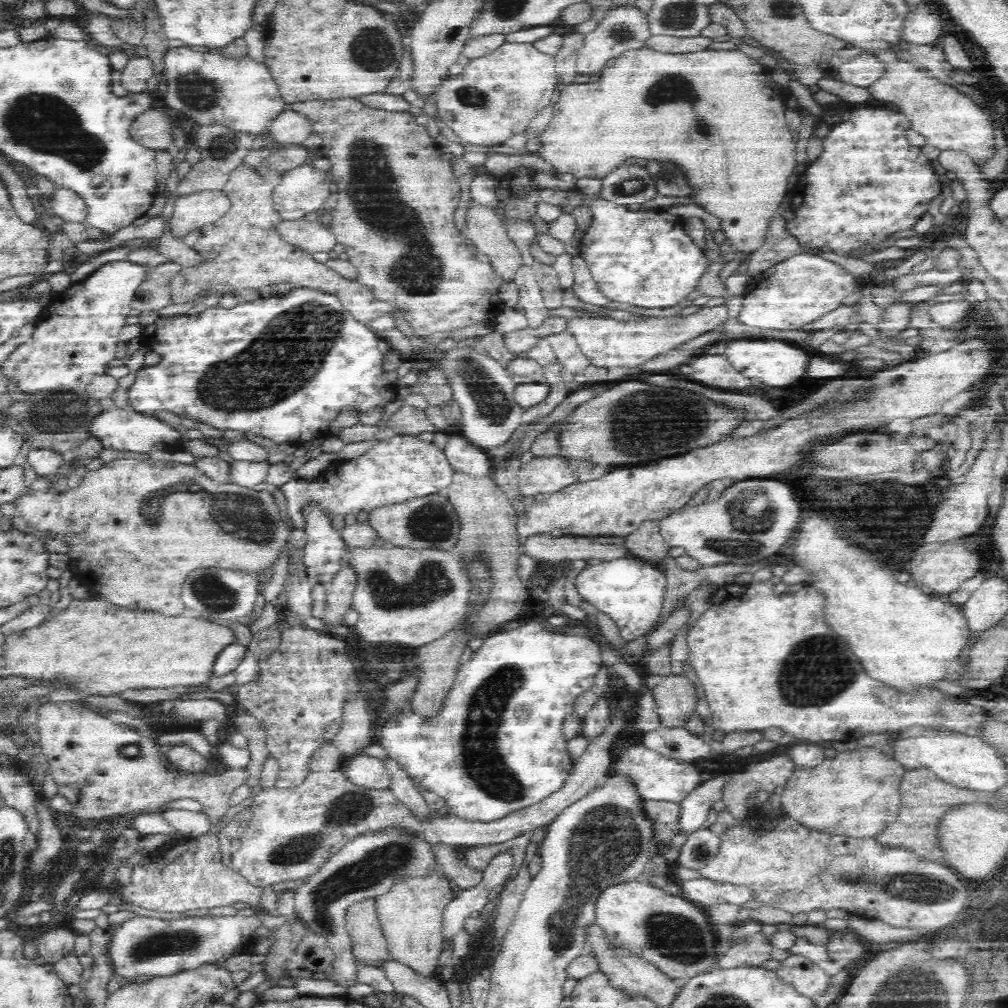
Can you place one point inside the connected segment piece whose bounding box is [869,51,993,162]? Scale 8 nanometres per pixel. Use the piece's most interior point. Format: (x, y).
(949, 119)

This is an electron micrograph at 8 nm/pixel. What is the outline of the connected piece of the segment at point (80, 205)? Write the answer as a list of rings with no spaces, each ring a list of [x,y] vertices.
[[[56,185],[56,190],[49,200],[50,212],[64,222],[85,222],[87,208],[84,199],[76,191]]]

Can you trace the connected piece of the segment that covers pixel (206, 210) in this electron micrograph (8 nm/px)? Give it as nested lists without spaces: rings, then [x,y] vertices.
[[[204,190],[178,195],[168,228],[174,238],[184,238],[192,231],[216,222],[230,208],[231,202],[222,190]]]

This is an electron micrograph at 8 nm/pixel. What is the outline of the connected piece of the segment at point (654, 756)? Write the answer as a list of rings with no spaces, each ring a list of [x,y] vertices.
[[[630,744],[620,753],[617,761],[612,761],[611,775],[625,777],[634,785],[638,797],[643,800],[656,800],[680,803],[688,794],[701,786],[700,773],[691,763],[683,763],[666,758],[658,751],[650,750],[642,744]]]

